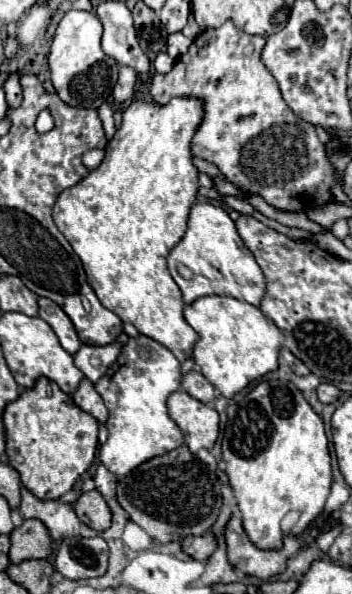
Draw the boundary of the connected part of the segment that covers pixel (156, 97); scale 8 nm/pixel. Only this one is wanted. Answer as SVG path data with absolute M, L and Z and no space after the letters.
M232 20L224 22L220 28L212 28L212 30L204 30L194 42L192 46L188 48L186 54L182 54L176 62L174 62L174 68L168 72L168 74L160 74L160 72L154 72L152 74L152 80L150 80L150 94L152 94L152 100L158 102L158 104L166 104L172 96L196 96L196 98L202 98L204 100L204 120L192 140L192 154L198 156L198 158L206 158L208 162L214 162L220 172L236 186L240 186L242 190L246 192L252 192L252 194L260 194L266 202L270 202L272 206L280 208L280 210L306 210L310 206L322 206L326 202L330 202L332 194L330 194L330 188L334 184L334 168L332 164L328 164L328 158L324 156L324 144L318 140L316 132L314 132L314 126L308 124L306 120L302 120L300 116L296 116L288 104L284 102L282 94L280 94L280 88L274 80L274 76L268 72L268 68L264 66L264 62L260 60L260 54L264 50L264 44L266 44L266 38L262 36L250 36L246 32L242 32L240 28L234 26Z

